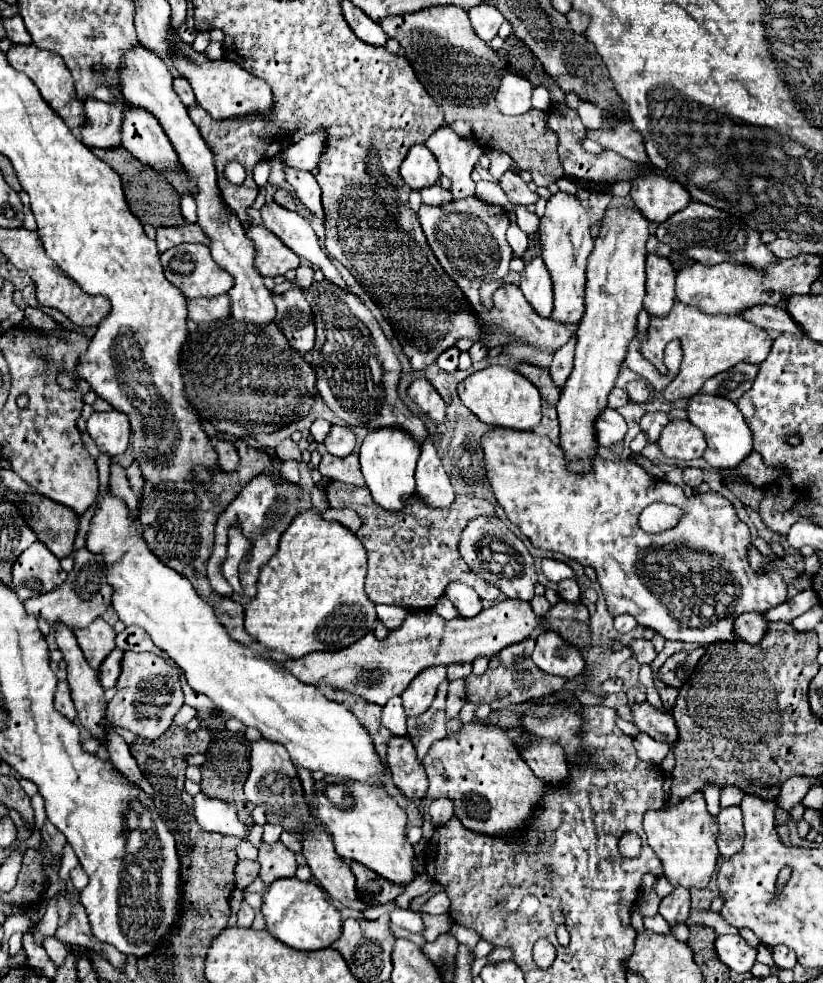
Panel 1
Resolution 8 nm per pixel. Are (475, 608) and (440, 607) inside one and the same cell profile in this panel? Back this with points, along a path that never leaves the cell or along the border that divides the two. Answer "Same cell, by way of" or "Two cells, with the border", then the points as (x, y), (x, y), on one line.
Two cells, with the border (444, 595), (447, 598), (449, 598), (451, 602), (453, 602), (455, 608), (457, 608), (457, 610), (459, 610), (459, 612), (461, 613), (461, 617)

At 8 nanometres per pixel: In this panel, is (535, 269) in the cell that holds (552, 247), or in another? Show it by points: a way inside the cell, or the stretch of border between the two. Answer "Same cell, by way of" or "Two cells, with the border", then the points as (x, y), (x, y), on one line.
Two cells, with the border (538, 229), (543, 245), (543, 262), (547, 265), (547, 270), (551, 273), (551, 280), (553, 281), (554, 308), (550, 317)

